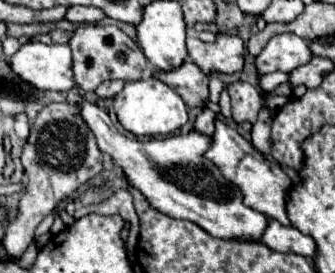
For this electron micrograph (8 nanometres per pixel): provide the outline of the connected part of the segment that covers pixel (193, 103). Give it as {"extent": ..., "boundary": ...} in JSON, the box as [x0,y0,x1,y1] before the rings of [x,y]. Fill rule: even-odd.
{"extent":[157,60,209,108],"boundary":[[[187,60],[179,70],[159,72],[157,78],[169,84],[171,88],[175,88],[189,108],[197,108],[197,106],[203,108],[209,102],[207,76],[193,60]]]}

